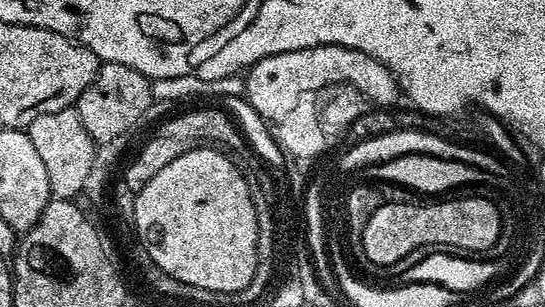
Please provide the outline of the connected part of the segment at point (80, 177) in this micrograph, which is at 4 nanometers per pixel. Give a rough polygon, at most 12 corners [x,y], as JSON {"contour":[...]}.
{"contour":[[74,107],[44,113],[28,134],[55,199],[85,192],[94,138]]}

